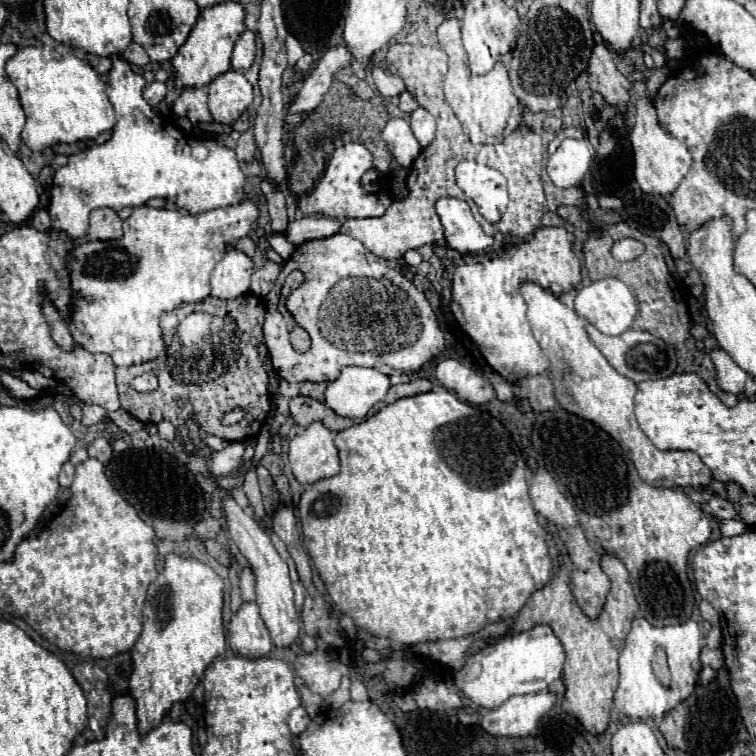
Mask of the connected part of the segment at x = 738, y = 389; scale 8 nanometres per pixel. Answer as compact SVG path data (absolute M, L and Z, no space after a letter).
M713 349L709 353L711 361L715 363L717 369L717 383L723 391L727 393L735 393L741 395L745 391L745 379L747 373L723 351L723 349Z

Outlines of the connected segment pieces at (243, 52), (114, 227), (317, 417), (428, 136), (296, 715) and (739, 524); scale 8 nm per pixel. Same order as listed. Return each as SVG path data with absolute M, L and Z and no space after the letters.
M245 31L239 41L235 43L233 55L231 55L231 67L235 71L247 71L255 59L255 33Z
M95 209L91 211L89 221L89 239L91 241L113 241L121 239L121 219L113 209Z
M303 395L293 397L289 401L289 409L291 409L291 417L301 427L309 427L309 423L321 421L321 423L325 423L325 427L329 427L329 431L335 431L335 433L347 429L345 417L339 417L325 403L319 403L311 397L303 397Z
M417 109L411 113L411 129L419 141L421 147L427 147L435 139L435 119L429 111Z
M297 707L291 711L291 717L289 717L289 729L293 735L299 735L301 731L305 731L305 727L309 725L309 715L303 707Z
M729 519L729 521L721 521L721 533L725 535L725 537L733 537L733 535L741 535L741 533L745 533L749 527L743 523L743 521L739 521L739 519Z

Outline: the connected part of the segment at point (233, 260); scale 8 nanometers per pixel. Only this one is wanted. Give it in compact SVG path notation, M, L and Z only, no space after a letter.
M231 249L211 273L211 295L217 299L235 299L247 293L251 273L253 261L245 253Z

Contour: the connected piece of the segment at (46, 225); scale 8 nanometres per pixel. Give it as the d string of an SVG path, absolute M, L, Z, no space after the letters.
M39 209L39 211L35 211L33 213L33 219L31 219L31 225L39 231L47 231L47 229L51 229L51 219L49 219L49 213L45 211L45 209Z

